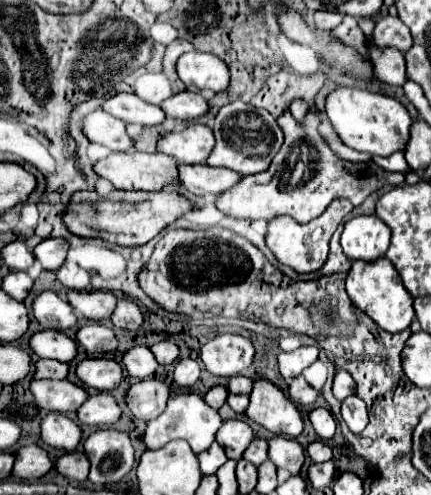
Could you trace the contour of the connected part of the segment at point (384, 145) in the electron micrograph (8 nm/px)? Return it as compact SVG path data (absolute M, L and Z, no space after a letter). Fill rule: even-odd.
M340 85L328 93L324 101L324 111L332 123L332 129L342 139L342 143L356 151L386 157L396 151L404 151L406 147L412 119L406 107L392 97L386 97L382 93L372 93L368 89Z

